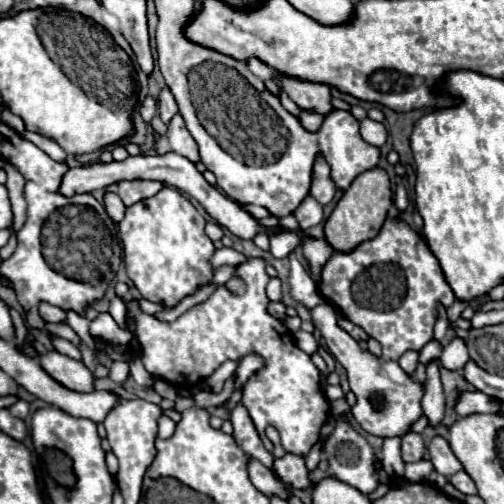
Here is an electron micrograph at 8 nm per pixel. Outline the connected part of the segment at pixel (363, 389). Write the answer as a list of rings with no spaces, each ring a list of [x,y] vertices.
[[[319,304],[311,310],[311,318],[315,328],[327,342],[329,352],[343,364],[349,374],[349,386],[357,396],[357,404],[353,408],[335,408],[337,416],[343,412],[351,412],[353,418],[363,426],[365,432],[375,436],[403,436],[409,432],[411,422],[421,416],[421,396],[423,388],[415,382],[415,378],[407,376],[397,362],[385,362],[385,358],[377,358],[359,348],[359,344],[337,324],[337,316],[329,304]]]

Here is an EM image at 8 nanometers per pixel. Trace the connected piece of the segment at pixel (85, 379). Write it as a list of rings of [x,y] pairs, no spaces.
[[[49,350],[39,358],[39,364],[43,370],[57,382],[61,382],[65,388],[75,392],[91,392],[93,390],[93,374],[83,362],[71,360],[65,354],[59,354],[57,350]]]

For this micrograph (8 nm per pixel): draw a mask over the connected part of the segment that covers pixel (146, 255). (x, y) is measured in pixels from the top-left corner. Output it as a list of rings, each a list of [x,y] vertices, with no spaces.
[[[171,186],[127,208],[125,218],[119,222],[119,238],[125,250],[127,276],[143,298],[173,308],[181,298],[193,294],[199,284],[211,280],[213,268],[209,260],[215,254],[215,246],[205,234],[205,224],[197,208]]]

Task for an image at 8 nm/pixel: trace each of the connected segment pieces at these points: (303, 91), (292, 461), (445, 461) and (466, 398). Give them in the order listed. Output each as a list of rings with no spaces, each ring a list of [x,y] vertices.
[[[279,74],[279,82],[283,90],[289,94],[289,98],[303,110],[317,110],[321,114],[327,114],[333,110],[331,106],[331,88],[327,84],[299,80],[287,74]]]
[[[285,454],[283,458],[275,460],[275,470],[277,476],[293,486],[293,488],[303,488],[307,490],[311,486],[309,478],[307,478],[307,466],[305,466],[305,458],[297,456],[297,454]]]
[[[435,436],[431,440],[431,444],[427,446],[427,450],[429,450],[431,462],[433,462],[433,466],[435,466],[435,470],[439,474],[443,474],[443,476],[449,478],[449,476],[453,476],[455,472],[459,472],[463,468],[461,462],[457,460],[457,456],[453,454],[449,442],[443,436]]]
[[[463,390],[457,394],[455,412],[459,418],[475,412],[499,412],[499,402],[493,402],[493,398],[479,390]]]

